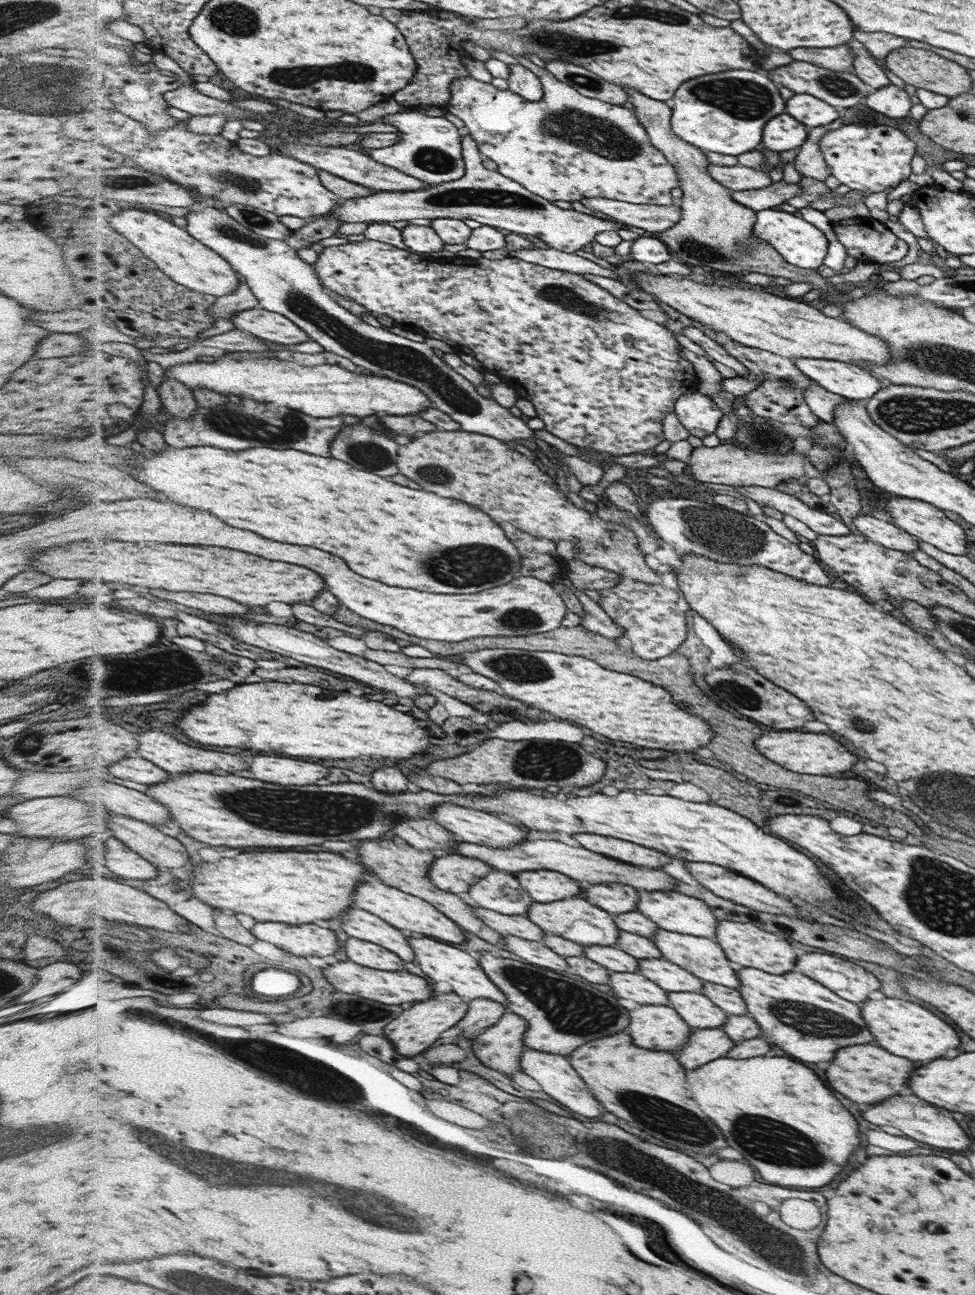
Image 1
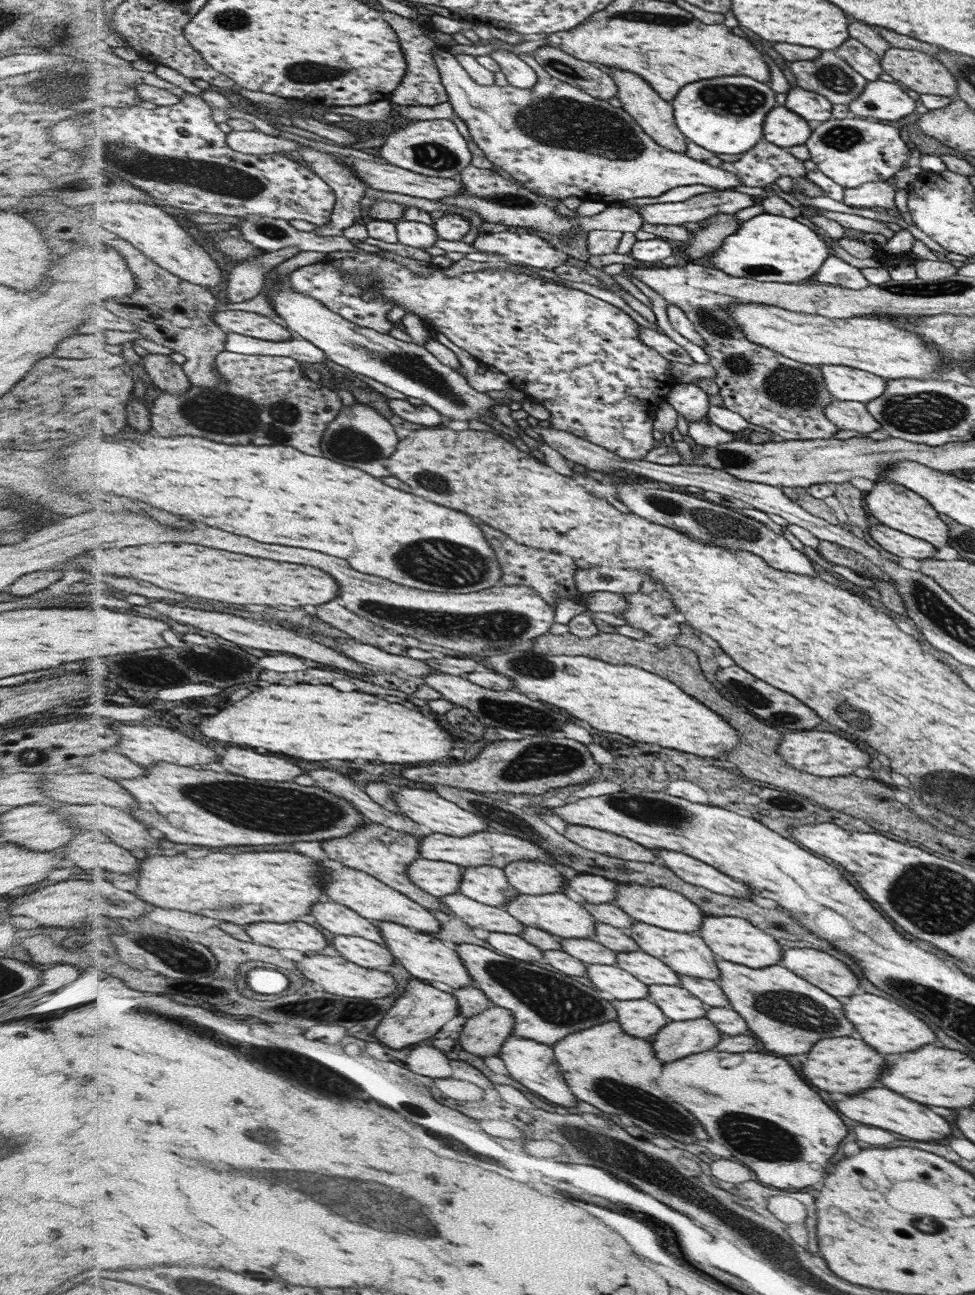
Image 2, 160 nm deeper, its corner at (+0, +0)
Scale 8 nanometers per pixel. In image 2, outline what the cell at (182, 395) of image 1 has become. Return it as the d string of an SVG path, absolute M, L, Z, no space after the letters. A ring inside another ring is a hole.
M150 353L144 357L144 361L154 384L162 391L181 395L193 387L184 364L177 364L172 360L172 356Z

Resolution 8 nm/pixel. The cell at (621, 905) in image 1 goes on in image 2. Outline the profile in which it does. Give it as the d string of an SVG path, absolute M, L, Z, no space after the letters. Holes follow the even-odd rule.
M579 873L569 880L568 886L580 894L586 902L600 904L616 900L617 883L603 876Z

